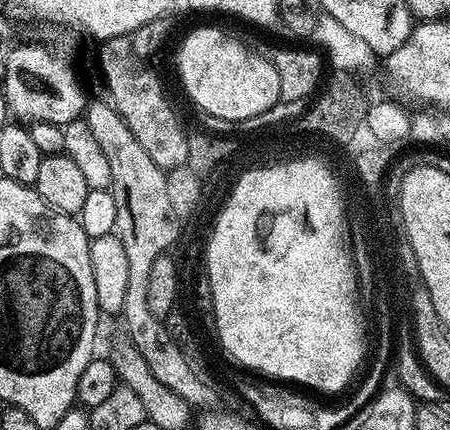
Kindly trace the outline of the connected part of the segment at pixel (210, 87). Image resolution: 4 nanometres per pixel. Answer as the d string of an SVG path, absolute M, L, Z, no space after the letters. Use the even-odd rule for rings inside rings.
M194 28L182 40L178 48L178 76L182 79L182 88L186 96L202 112L215 116L218 120L240 120L263 114L281 100L279 75L272 60L263 60L258 55L251 55L241 45L237 35L229 36L218 28Z

